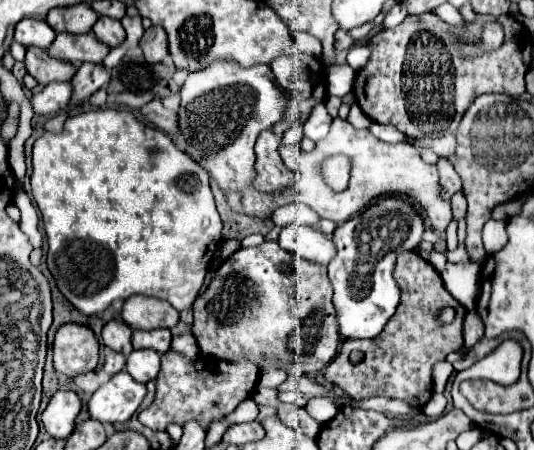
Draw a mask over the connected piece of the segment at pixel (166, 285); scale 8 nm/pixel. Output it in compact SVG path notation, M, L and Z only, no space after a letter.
M104 108L104 110L90 110L82 112L76 116L70 116L64 122L62 132L44 132L36 142L34 142L34 152L32 152L32 196L40 208L42 220L44 220L44 230L48 236L48 270L56 278L56 284L60 292L84 314L92 316L102 310L106 310L116 298L130 298L132 294L144 294L160 300L168 300L176 310L190 310L194 300L200 294L200 288L206 278L206 270L210 268L212 256L222 242L222 220L214 204L214 196L210 190L208 182L208 172L196 164L186 152L178 150L174 142L160 130L140 122L130 110L118 110L118 108Z

